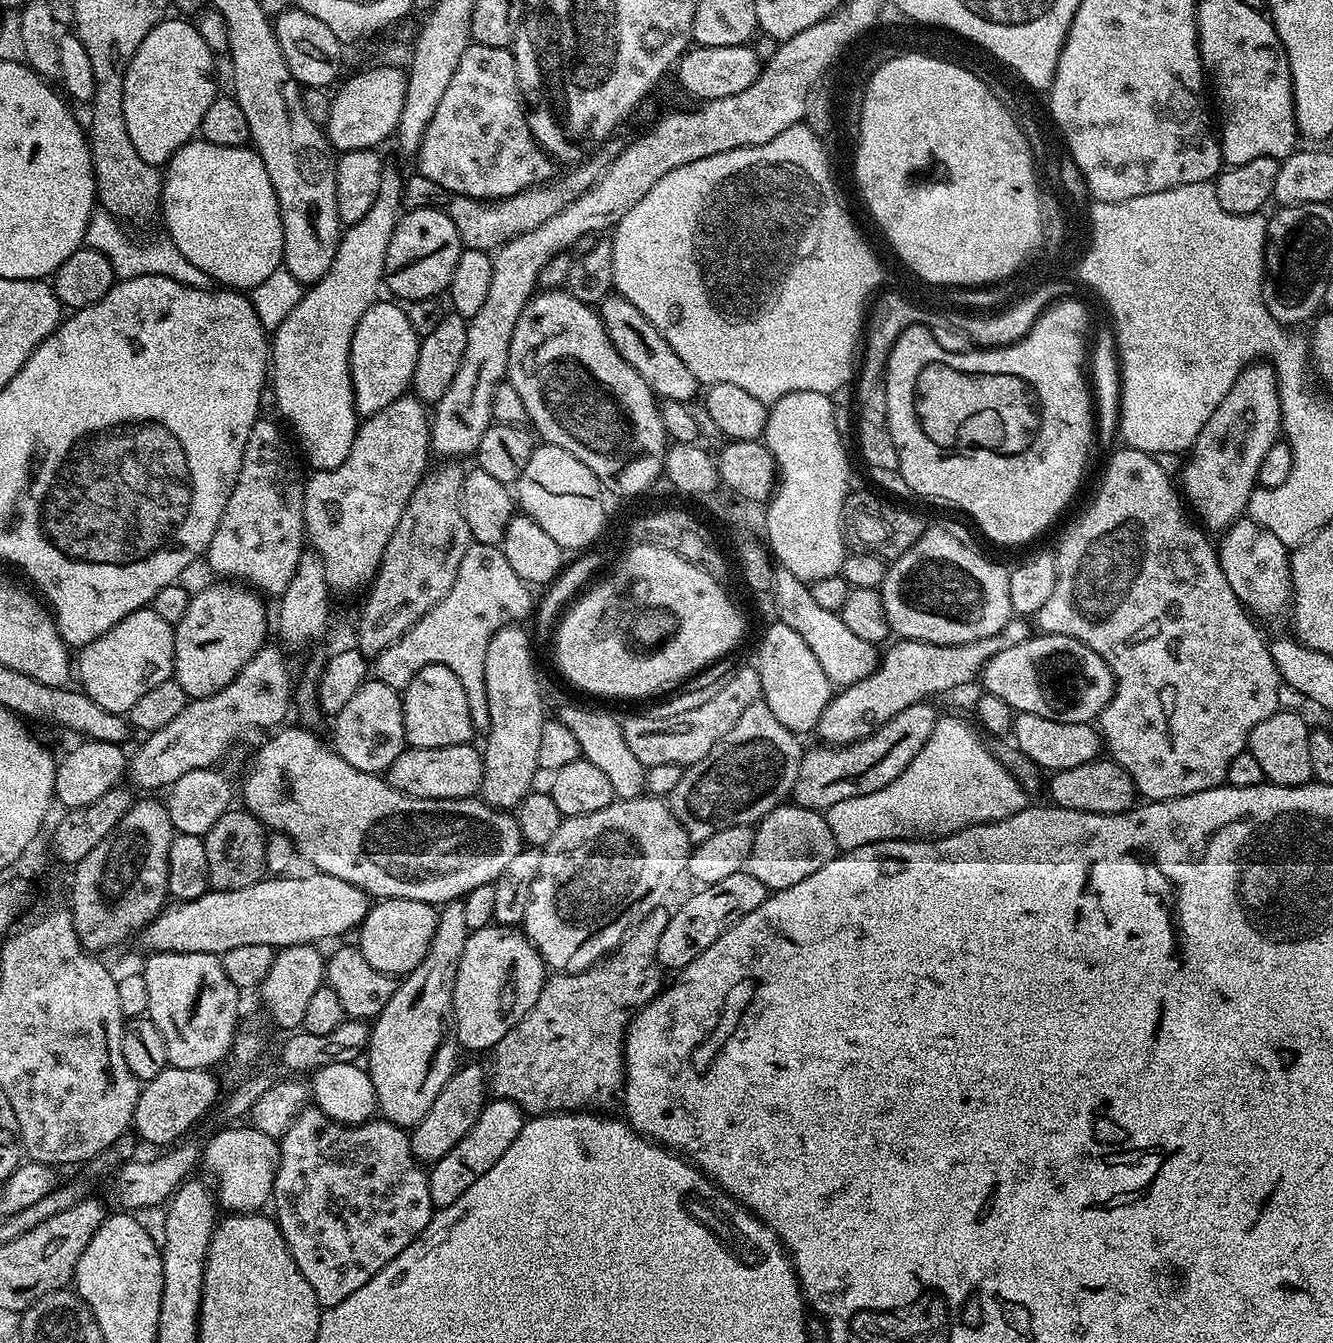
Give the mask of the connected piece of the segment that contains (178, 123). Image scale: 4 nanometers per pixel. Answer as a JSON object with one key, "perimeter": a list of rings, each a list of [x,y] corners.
{"perimeter":[[[166,18],[158,22],[158,26],[154,26],[150,34],[146,34],[146,38],[142,38],[142,46],[134,50],[130,66],[126,66],[124,79],[126,131],[130,133],[130,142],[134,142],[134,150],[138,150],[143,160],[157,166],[166,165],[180,147],[199,133],[202,118],[206,110],[210,110],[218,95],[216,68],[212,65],[214,53],[210,50],[210,46],[202,42],[202,34],[191,19],[172,19]]]}

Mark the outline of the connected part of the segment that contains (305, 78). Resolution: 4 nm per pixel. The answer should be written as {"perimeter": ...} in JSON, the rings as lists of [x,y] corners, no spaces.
{"perimeter":[[[285,8],[275,13],[274,27],[278,46],[282,46],[282,58],[286,58],[286,66],[290,66],[290,74],[297,84],[304,88],[328,90],[341,79],[340,63],[344,60],[344,52],[340,49],[343,48],[342,41],[336,37],[334,30],[330,30],[330,26],[326,26],[326,22],[314,18],[314,14],[306,14],[306,10]]]}

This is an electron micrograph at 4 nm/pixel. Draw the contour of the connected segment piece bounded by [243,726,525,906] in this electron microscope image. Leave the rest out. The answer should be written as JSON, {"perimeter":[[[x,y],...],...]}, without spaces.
{"perimeter":[[[284,726],[279,729],[260,749],[252,760],[252,769],[244,780],[244,804],[243,807],[253,812],[259,818],[265,829],[272,832],[285,832],[296,844],[296,851],[301,857],[304,856],[313,865],[315,871],[324,872],[327,876],[342,878],[342,882],[350,882],[358,886],[369,897],[383,898],[386,900],[417,900],[426,902],[433,906],[443,906],[450,900],[458,900],[467,896],[470,890],[474,890],[483,884],[493,883],[506,870],[506,865],[514,859],[521,848],[525,847],[524,839],[520,833],[520,827],[515,815],[511,811],[491,808],[485,800],[469,798],[466,800],[423,800],[402,794],[388,785],[383,775],[374,772],[363,772],[350,762],[346,762],[327,743],[323,744],[312,732],[304,728],[288,728]]]}

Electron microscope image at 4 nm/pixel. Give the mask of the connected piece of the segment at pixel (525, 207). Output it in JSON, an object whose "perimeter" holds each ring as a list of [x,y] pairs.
{"perimeter":[[[582,164],[568,173],[562,182],[536,185],[527,188],[524,192],[512,195],[506,199],[493,201],[480,201],[470,198],[468,195],[454,194],[445,187],[438,186],[436,182],[421,175],[419,172],[407,177],[405,181],[403,207],[412,211],[414,209],[434,208],[442,210],[458,229],[460,243],[464,248],[482,249],[487,252],[495,251],[508,240],[516,236],[528,233],[564,210],[572,201],[576,201],[586,192],[596,180],[597,175],[590,172],[589,168]]]}

